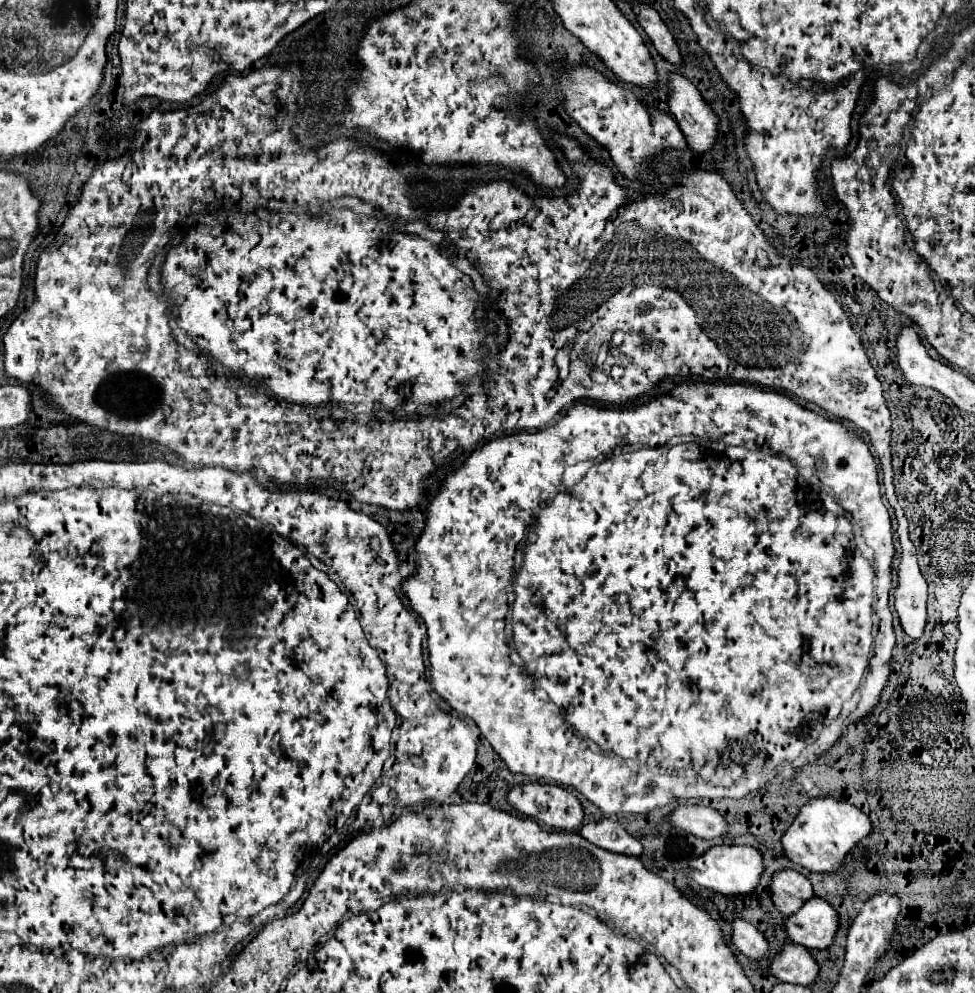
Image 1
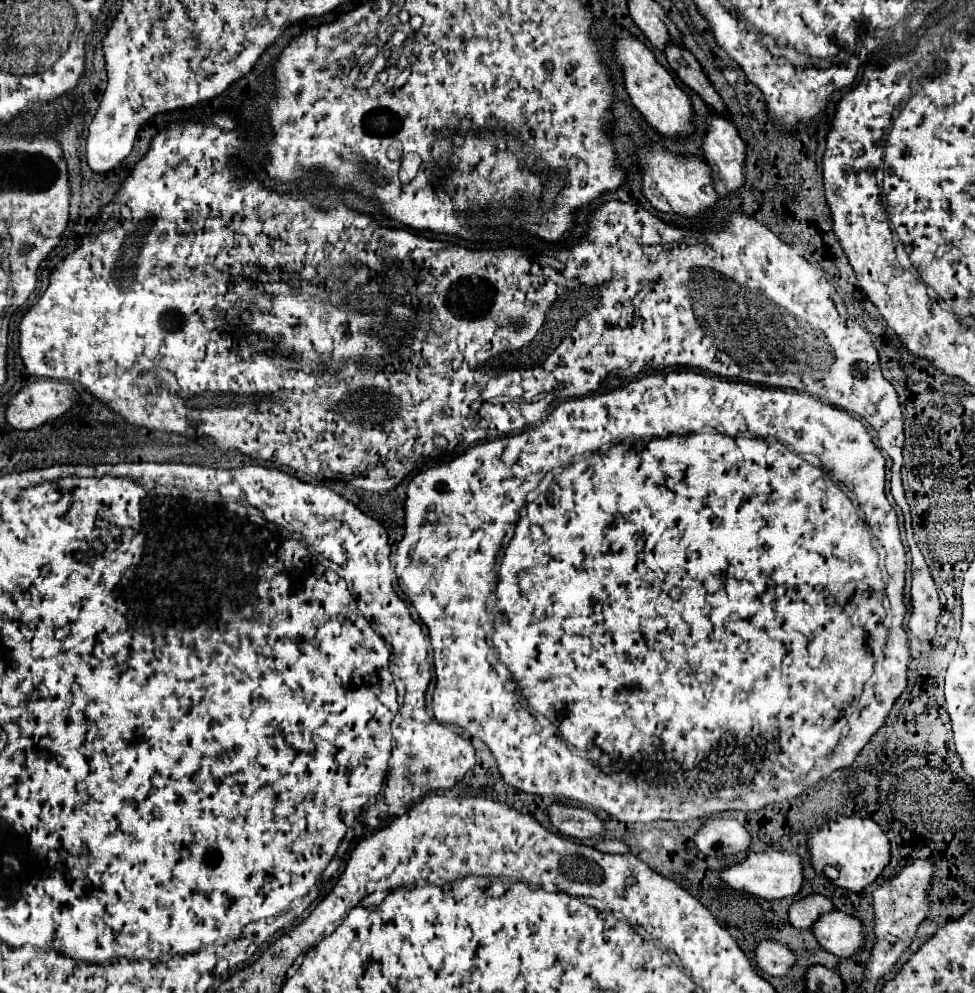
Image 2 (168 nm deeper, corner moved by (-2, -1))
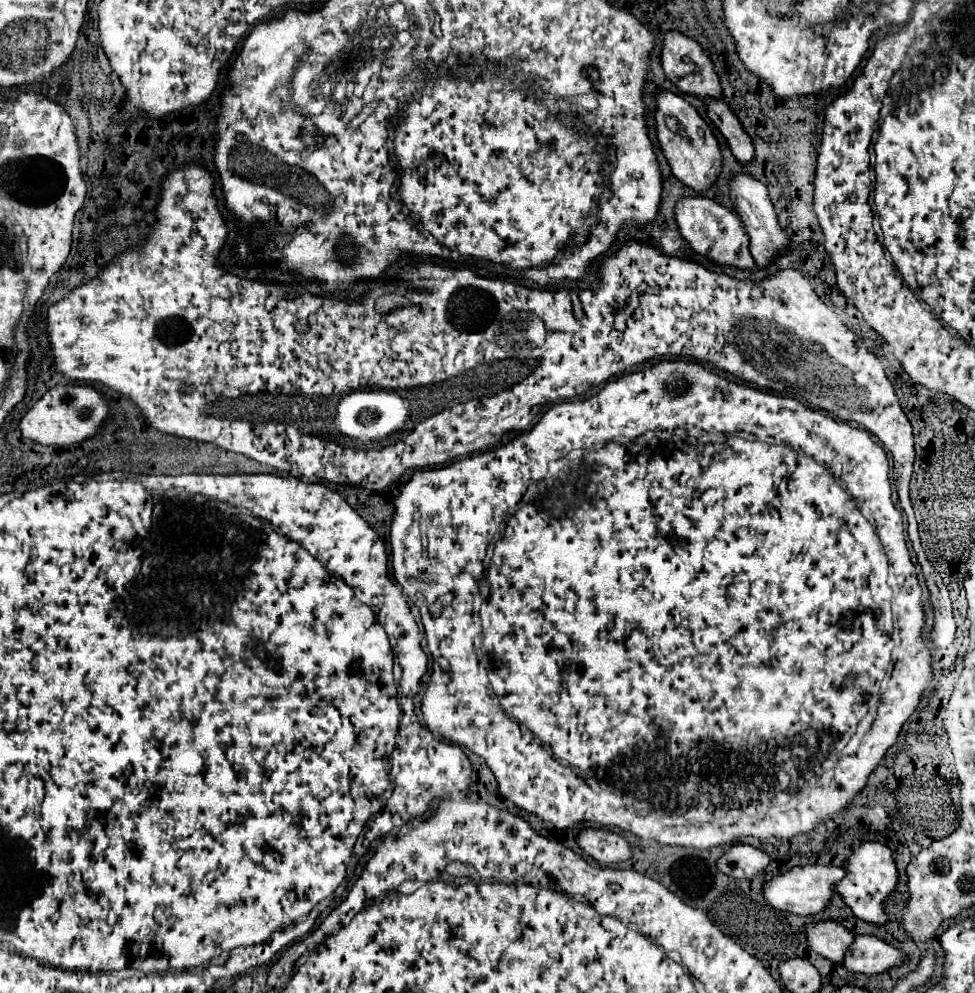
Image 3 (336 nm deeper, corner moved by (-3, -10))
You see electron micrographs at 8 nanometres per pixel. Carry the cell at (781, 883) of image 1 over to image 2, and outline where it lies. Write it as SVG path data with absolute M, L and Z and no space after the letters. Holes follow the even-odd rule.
M815 894L815 896L807 896L807 898L799 900L799 902L795 902L789 908L789 920L799 930L811 930L813 924L823 914L829 914L833 910L835 910L835 906L833 906L833 902L829 898L825 898L821 894Z

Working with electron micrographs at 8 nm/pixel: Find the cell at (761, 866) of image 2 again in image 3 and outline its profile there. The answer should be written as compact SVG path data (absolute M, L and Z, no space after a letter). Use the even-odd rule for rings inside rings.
M822 865L792 867L786 871L778 871L772 879L764 881L762 893L766 903L772 905L774 909L796 913L796 915L814 915L828 905L830 895L834 891L834 883L842 877L844 877L842 867L822 867Z

